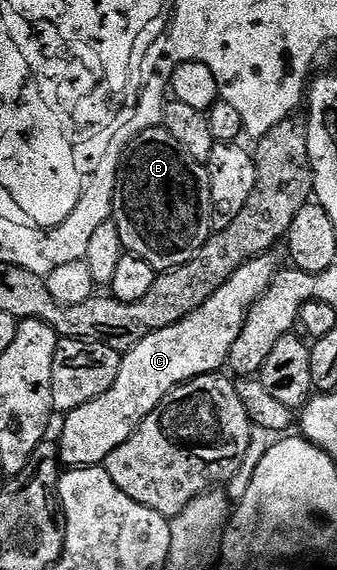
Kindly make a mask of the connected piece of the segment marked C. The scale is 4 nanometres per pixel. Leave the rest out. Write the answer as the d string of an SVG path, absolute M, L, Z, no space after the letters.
M264 254L251 258L246 264L239 266L239 270L235 270L235 274L231 274L231 278L227 278L227 282L223 282L223 286L219 286L219 290L215 290L215 294L211 294L211 298L207 298L207 302L203 302L191 314L171 326L147 333L134 348L124 353L113 385L94 400L79 405L74 412L64 417L65 425L61 428L61 440L59 439L60 463L65 466L104 465L105 457L109 456L111 450L127 440L134 428L141 425L141 420L147 418L147 414L151 414L155 406L159 406L162 398L176 384L208 372L220 373L226 367L229 351L241 333L241 326L250 305L269 288L269 283L279 271L279 265L271 257L272 255Z

